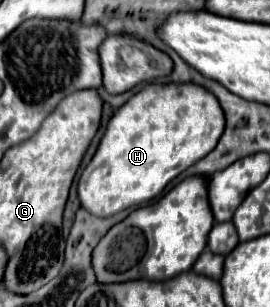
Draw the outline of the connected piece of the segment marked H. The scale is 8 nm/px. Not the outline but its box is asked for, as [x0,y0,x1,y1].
[78,83,224,217]

